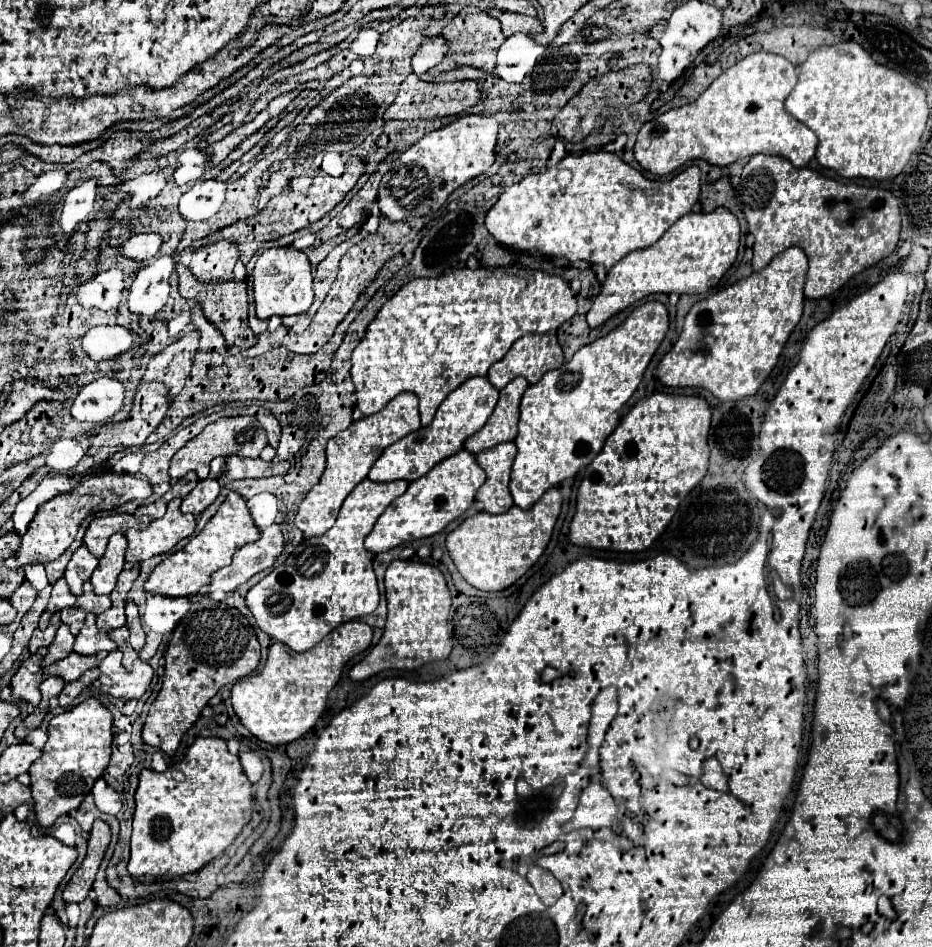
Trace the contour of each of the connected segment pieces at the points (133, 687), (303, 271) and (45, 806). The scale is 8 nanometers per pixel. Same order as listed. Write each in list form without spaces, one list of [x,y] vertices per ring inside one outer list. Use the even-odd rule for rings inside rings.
[[[112,651],[100,663],[102,673],[96,681],[98,689],[120,699],[140,699],[152,683],[152,675],[154,675],[152,667],[142,659],[136,659],[136,667],[132,671],[126,671],[120,661],[122,661],[122,653]]]
[[[292,245],[286,247],[270,247],[266,249],[252,271],[250,281],[254,283],[254,303],[256,303],[256,317],[270,319],[272,315],[300,315],[306,313],[314,299],[312,289],[312,267],[304,251],[294,249]]]
[[[94,697],[52,717],[42,757],[28,771],[32,779],[30,789],[36,819],[42,827],[50,827],[56,821],[56,817],[70,813],[84,801],[94,781],[108,767],[110,745],[112,745],[112,715]]]

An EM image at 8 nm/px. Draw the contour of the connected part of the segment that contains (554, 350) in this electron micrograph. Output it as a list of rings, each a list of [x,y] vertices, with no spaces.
[[[548,331],[548,333],[528,333],[524,335],[522,339],[518,339],[510,351],[504,355],[504,359],[496,361],[490,371],[488,371],[488,379],[490,383],[496,387],[496,389],[502,389],[506,387],[512,379],[516,377],[526,377],[528,383],[538,383],[538,379],[550,371],[550,369],[558,369],[560,365],[564,363],[564,353],[562,353],[562,347],[556,339],[556,333],[554,331]]]

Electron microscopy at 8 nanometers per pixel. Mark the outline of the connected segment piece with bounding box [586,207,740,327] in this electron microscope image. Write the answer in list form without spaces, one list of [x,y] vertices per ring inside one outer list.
[[[718,207],[712,213],[688,213],[684,217],[680,217],[660,239],[658,243],[654,243],[648,249],[640,249],[634,251],[630,255],[626,255],[624,259],[620,259],[606,275],[606,281],[602,285],[600,295],[594,299],[590,311],[588,311],[588,325],[590,327],[598,327],[602,325],[606,319],[610,319],[612,315],[624,311],[626,307],[630,307],[632,303],[640,301],[642,297],[650,295],[650,293],[692,293],[692,295],[700,295],[706,293],[710,287],[716,287],[720,277],[728,271],[728,267],[734,263],[736,253],[738,253],[738,245],[740,245],[740,225],[738,219],[732,211]]]

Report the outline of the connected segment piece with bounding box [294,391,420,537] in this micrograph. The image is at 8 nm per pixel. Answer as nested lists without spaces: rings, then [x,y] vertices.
[[[404,391],[396,395],[382,411],[374,413],[372,417],[362,417],[360,421],[354,421],[348,429],[340,431],[336,437],[328,441],[326,447],[326,469],[320,477],[320,483],[314,485],[304,501],[298,507],[298,513],[294,517],[294,525],[304,533],[304,537],[316,537],[324,535],[336,521],[336,515],[340,511],[342,501],[346,495],[368,477],[370,467],[374,461],[382,455],[382,451],[392,445],[394,441],[406,437],[408,433],[420,429],[420,417],[418,417],[418,397],[410,391]]]

